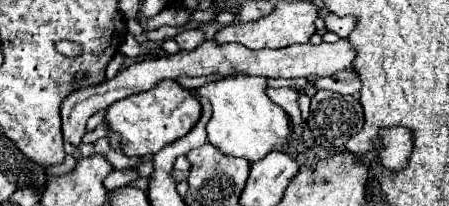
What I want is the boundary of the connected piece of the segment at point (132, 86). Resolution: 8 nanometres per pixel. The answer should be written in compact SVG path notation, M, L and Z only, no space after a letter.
M340 38L336 44L292 44L286 48L280 49L261 49L248 50L240 44L218 44L216 40L206 40L202 42L198 48L194 50L184 50L178 52L176 56L160 56L156 60L142 60L142 62L134 62L128 68L120 70L114 78L102 82L102 84L94 84L88 88L78 88L74 90L64 102L62 102L62 134L64 134L64 142L70 142L74 146L80 144L82 136L86 134L86 120L100 112L106 110L110 104L114 104L116 100L128 98L132 94L140 94L146 92L150 88L154 88L156 84L160 84L166 78L182 78L182 76L212 76L212 74L220 74L220 76L230 76L230 74L250 74L250 76L266 76L266 78L310 78L310 76L332 76L340 70L354 70L352 68L352 60L354 60L356 52L352 48L352 44L344 38Z

